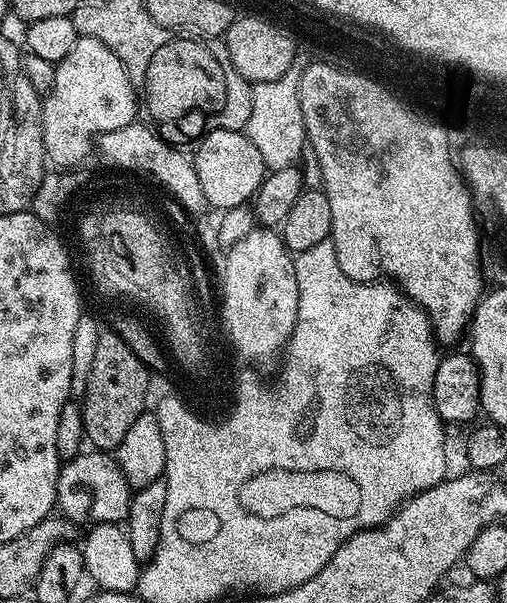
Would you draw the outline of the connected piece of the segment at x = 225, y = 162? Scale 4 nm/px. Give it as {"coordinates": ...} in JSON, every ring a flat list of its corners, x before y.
{"coordinates":[[212,130,201,137,199,144,202,145,199,146,198,153,193,153,192,159,207,205,211,209,225,210,253,201,268,171,260,151,256,150,246,132]]}

